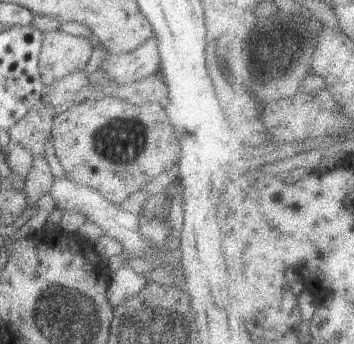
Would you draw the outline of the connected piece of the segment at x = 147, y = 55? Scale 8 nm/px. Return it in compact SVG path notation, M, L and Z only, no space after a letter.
M150 38L148 42L144 42L138 50L134 50L130 54L106 54L106 56L102 57L100 69L117 86L132 85L152 77L154 72L158 70L156 40Z

